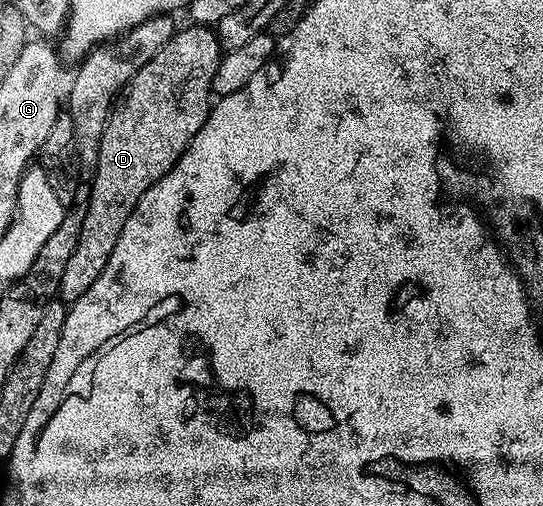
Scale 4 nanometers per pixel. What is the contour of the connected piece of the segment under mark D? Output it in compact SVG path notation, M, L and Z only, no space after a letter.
M187 25L184 31L183 28L176 30L175 36L124 85L111 108L111 115L101 137L96 173L91 180L91 196L87 202L85 221L81 225L81 237L77 237L77 249L73 249L73 257L69 257L65 273L61 273L58 298L62 302L68 305L77 302L99 281L101 269L109 265L117 237L121 237L121 229L125 229L125 221L129 221L133 209L137 209L137 201L141 201L144 193L157 185L165 173L178 168L179 158L187 152L193 137L209 122L213 106L211 82L213 73L217 73L220 58L218 34L207 25Z

